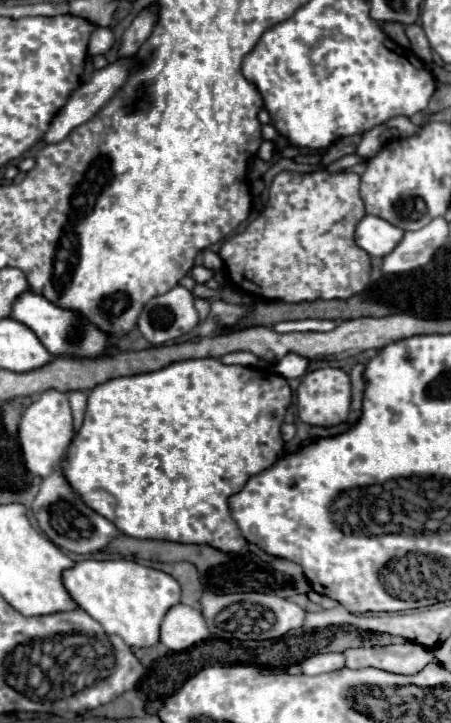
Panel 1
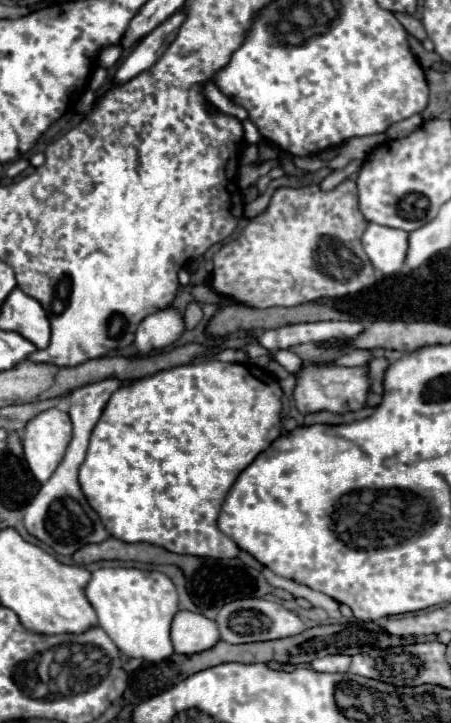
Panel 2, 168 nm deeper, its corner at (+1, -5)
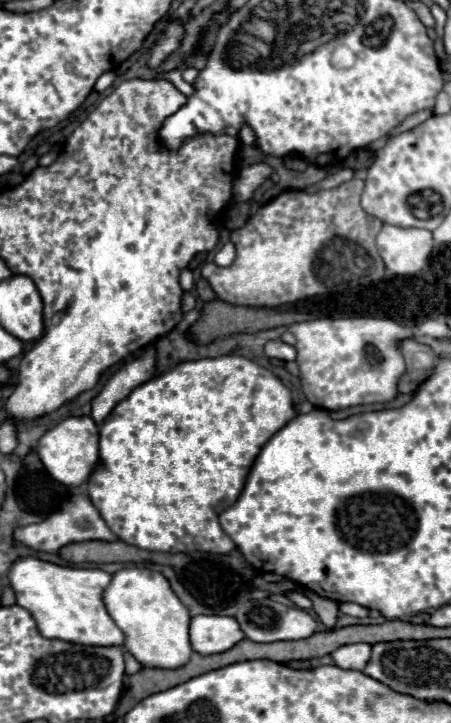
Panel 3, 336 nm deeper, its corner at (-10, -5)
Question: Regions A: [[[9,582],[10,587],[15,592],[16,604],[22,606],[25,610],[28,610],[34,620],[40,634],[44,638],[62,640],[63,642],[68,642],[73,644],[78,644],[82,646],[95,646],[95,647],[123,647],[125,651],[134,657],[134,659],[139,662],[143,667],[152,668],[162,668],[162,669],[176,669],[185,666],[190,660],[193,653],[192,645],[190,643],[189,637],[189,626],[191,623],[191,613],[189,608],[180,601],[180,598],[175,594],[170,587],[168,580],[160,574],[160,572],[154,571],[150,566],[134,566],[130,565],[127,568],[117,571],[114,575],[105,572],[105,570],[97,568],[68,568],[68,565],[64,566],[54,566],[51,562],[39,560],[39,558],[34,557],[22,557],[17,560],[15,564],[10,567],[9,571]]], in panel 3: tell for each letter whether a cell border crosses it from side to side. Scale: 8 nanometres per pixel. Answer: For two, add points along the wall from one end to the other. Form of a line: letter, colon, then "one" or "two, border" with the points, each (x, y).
A: two, border (113, 575), (102, 594), (102, 599), (107, 613), (124, 635), (123, 646)

